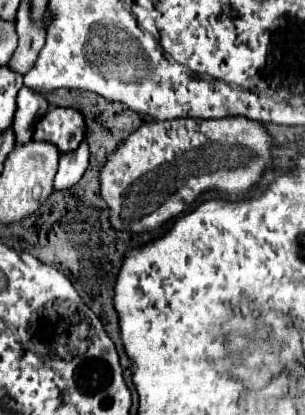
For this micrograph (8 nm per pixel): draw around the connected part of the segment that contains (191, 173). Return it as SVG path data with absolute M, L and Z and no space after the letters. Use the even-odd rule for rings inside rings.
M243 116L219 120L157 120L139 126L113 154L107 156L107 162L99 172L99 196L111 210L111 228L133 234L157 230L183 212L183 196L193 196L185 200L187 204L191 204L207 190L219 190L239 196L251 192L261 184L265 170L273 166L273 146L273 138L265 130L265 126L245 120Z

